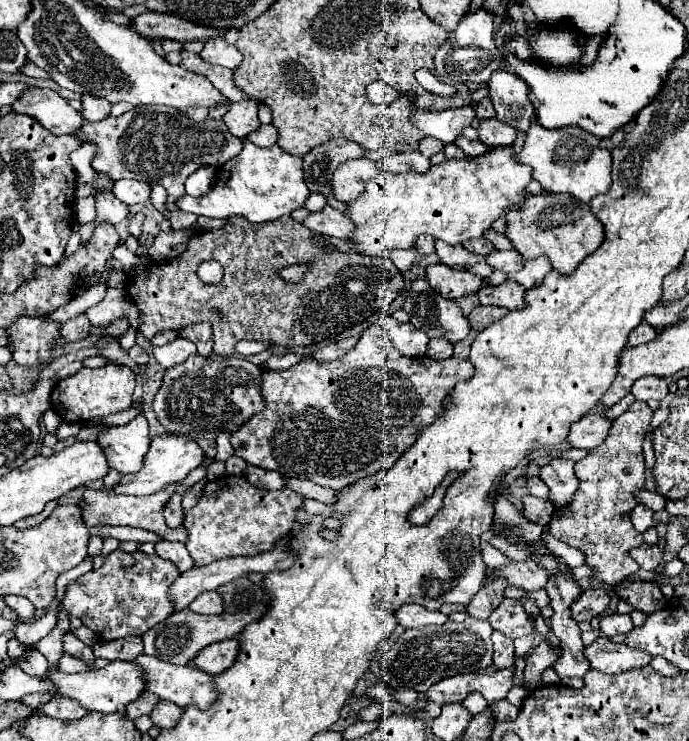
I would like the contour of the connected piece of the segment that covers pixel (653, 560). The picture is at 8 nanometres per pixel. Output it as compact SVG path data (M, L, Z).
M652 546L648 550L634 548L634 550L630 550L630 554L640 564L640 568L644 568L644 570L658 570L658 566L662 562L662 556L664 556L660 546Z

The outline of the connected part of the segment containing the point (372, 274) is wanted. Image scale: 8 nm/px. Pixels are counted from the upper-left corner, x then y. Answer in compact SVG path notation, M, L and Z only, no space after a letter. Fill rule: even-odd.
M286 216L286 218L278 218L278 222L268 222L266 226L246 226L246 222L242 222L242 218L228 218L226 224L220 228L220 230L210 230L210 232L198 232L196 236L190 238L190 246L188 250L170 260L170 262L164 262L160 266L156 266L148 276L130 276L126 282L126 290L130 294L130 298L134 298L134 302L138 302L138 308L142 310L142 334L146 340L152 340L158 332L162 330L182 330L186 326L194 326L196 322L210 322L212 324L212 338L214 338L214 354L220 354L220 356L230 356L234 352L234 344L242 338L248 338L248 340L256 340L256 342L270 342L274 346L282 346L282 348L292 348L292 346L308 346L308 344L314 344L314 342L324 342L324 340L330 340L334 336L338 336L340 332L356 326L356 324L362 324L364 320L368 320L370 316L378 314L380 310L388 308L396 296L400 294L400 290L404 290L404 276L402 272L392 264L390 258L376 258L376 256L364 256L364 254L342 254L340 250L332 250L324 240L320 240L322 234L306 228L302 222L296 222L292 216ZM204 260L216 260L222 264L224 268L224 280L220 280L218 284L204 284L198 276L196 276L196 268L200 266L200 262ZM292 264L306 264L308 270L302 278L302 282L286 282L278 272L286 266L292 266ZM220 310L222 312L222 322L218 322L218 318L214 316L214 312Z

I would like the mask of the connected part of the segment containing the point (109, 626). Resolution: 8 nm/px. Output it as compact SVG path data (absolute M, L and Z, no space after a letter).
M114 550L104 560L102 568L92 570L66 586L62 608L80 618L84 626L94 630L98 640L142 636L152 626L166 620L168 614L172 614L172 604L166 598L166 592L178 576L178 568L158 554Z

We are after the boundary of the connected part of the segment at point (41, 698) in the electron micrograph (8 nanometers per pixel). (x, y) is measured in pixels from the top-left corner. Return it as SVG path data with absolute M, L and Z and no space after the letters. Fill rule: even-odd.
M26 694L26 696L22 696L22 698L20 698L20 702L22 702L22 704L26 704L26 706L30 706L32 710L36 710L36 706L38 706L38 704L48 702L50 698L52 698L52 694Z

